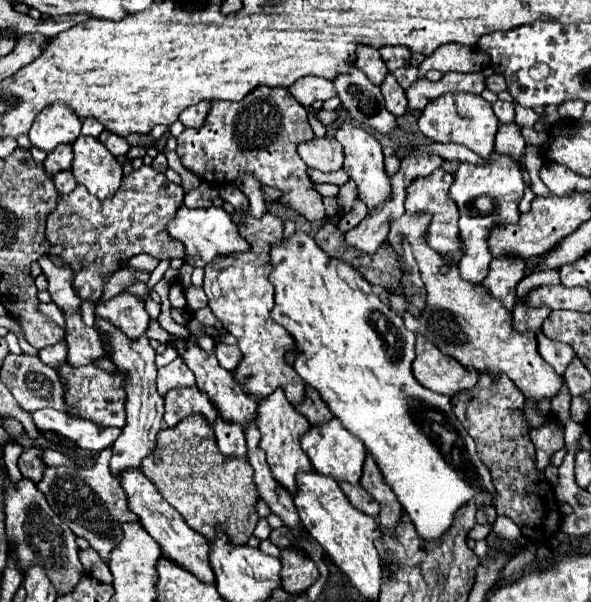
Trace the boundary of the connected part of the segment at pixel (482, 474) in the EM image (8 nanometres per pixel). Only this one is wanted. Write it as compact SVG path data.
M303 231L271 245L271 283L275 285L275 307L271 319L283 325L293 337L295 345L295 371L311 387L319 391L331 413L357 435L367 451L377 461L387 485L395 491L401 507L411 517L417 533L431 541L443 535L455 511L467 501L477 501L477 523L485 523L483 503L495 501L495 487L487 467L481 463L475 443L463 429L451 409L447 395L425 389L411 371L415 359L415 333L403 325L403 317L395 315L387 303L379 299L371 283L359 271L341 259L329 257L321 251L315 239Z

